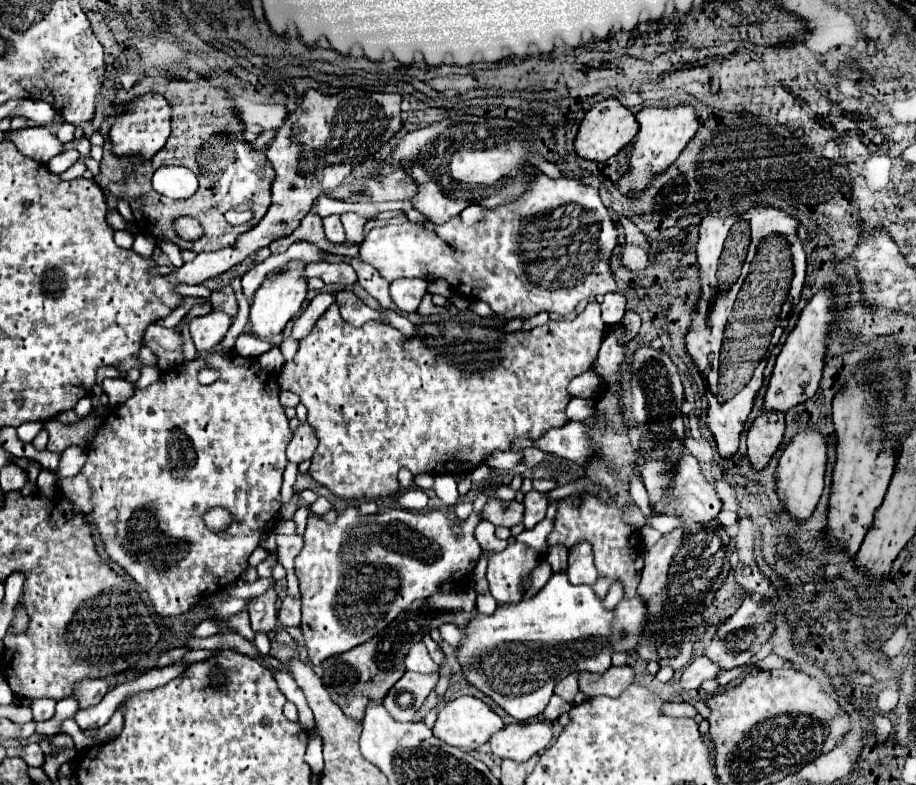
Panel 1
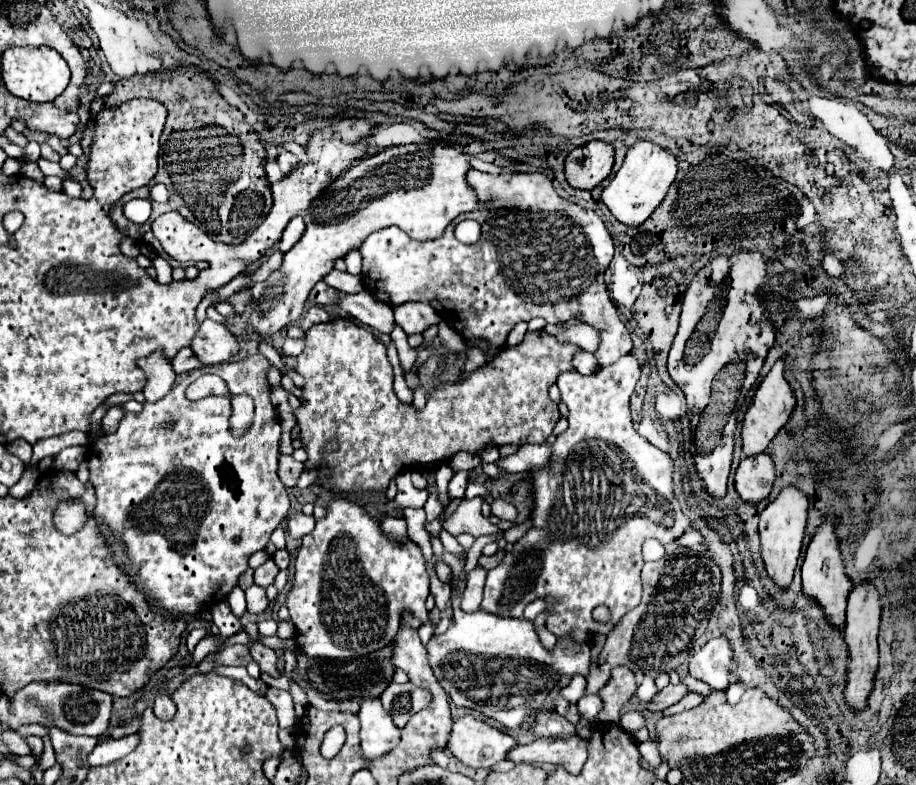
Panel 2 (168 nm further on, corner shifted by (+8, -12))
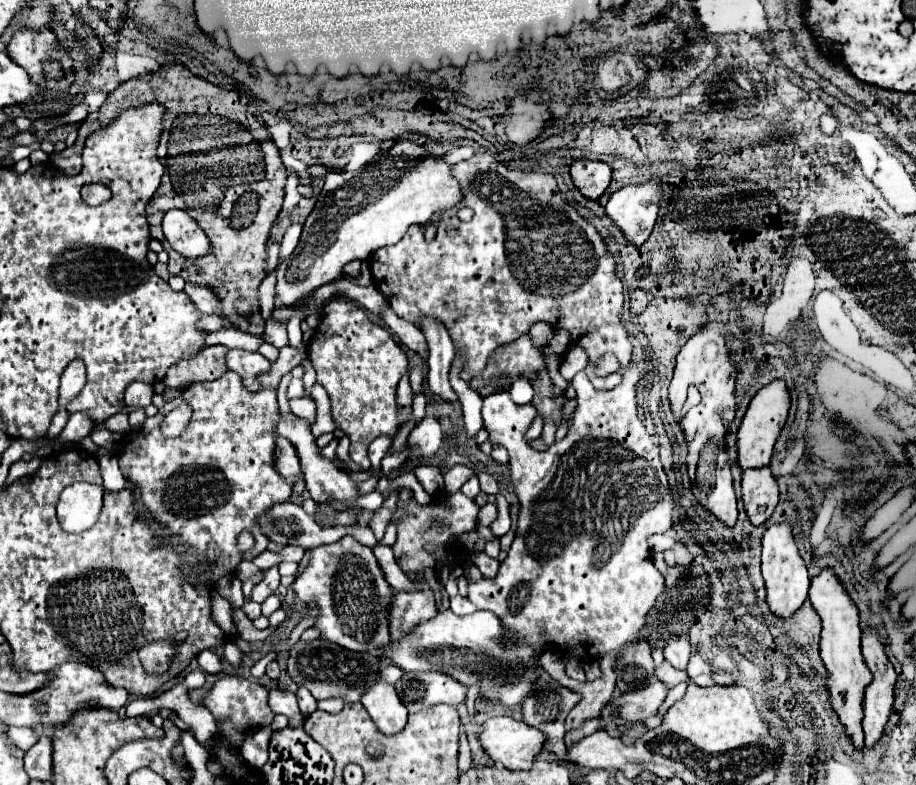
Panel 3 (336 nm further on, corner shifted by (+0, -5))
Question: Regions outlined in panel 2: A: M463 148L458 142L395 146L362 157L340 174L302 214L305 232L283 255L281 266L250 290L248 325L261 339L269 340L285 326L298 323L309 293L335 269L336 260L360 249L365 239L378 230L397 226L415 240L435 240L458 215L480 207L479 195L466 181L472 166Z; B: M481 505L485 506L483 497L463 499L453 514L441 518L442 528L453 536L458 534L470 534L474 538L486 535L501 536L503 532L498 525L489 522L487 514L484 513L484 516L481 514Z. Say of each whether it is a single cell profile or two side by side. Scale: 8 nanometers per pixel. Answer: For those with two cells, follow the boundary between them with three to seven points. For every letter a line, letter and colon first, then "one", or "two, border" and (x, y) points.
A: one
B: one

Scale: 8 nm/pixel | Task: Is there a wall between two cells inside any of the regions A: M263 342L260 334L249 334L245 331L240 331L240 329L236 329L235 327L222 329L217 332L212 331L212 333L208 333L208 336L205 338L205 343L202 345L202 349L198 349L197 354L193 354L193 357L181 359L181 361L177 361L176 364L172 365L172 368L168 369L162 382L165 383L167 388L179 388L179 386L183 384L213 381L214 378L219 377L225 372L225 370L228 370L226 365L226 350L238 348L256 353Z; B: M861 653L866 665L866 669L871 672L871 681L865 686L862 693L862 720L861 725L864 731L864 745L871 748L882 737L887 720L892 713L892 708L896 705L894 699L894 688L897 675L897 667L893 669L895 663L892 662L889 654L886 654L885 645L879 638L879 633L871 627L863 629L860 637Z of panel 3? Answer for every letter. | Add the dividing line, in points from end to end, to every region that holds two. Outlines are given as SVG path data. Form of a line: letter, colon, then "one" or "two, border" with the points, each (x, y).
A: two, border (202, 347), (218, 343), (227, 349)
B: one

